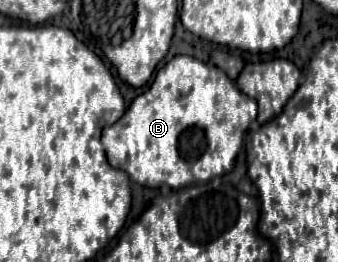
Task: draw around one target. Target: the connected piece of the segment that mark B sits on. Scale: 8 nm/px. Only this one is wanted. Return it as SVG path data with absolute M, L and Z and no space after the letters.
M174 56L162 70L158 70L150 88L134 98L126 114L116 124L104 128L100 142L106 150L108 162L114 168L124 170L132 182L146 188L160 188L166 184L172 190L180 190L188 184L224 176L234 168L248 128L256 120L256 112L256 100L244 96L220 68L192 56Z

